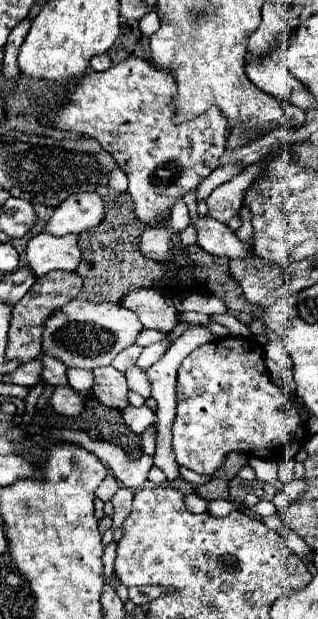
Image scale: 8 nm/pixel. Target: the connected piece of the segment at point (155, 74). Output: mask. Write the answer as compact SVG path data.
M127 58L109 70L83 76L73 92L69 90L67 104L59 112L47 116L47 120L61 130L81 132L95 138L109 154L113 154L115 162L129 178L129 194L135 202L135 214L143 222L155 222L159 216L171 212L171 206L177 198L181 198L191 188L197 188L219 166L219 158L225 152L227 140L227 118L217 106L209 108L195 120L175 124L175 96L177 80L173 72L167 68L157 68L151 60Z

